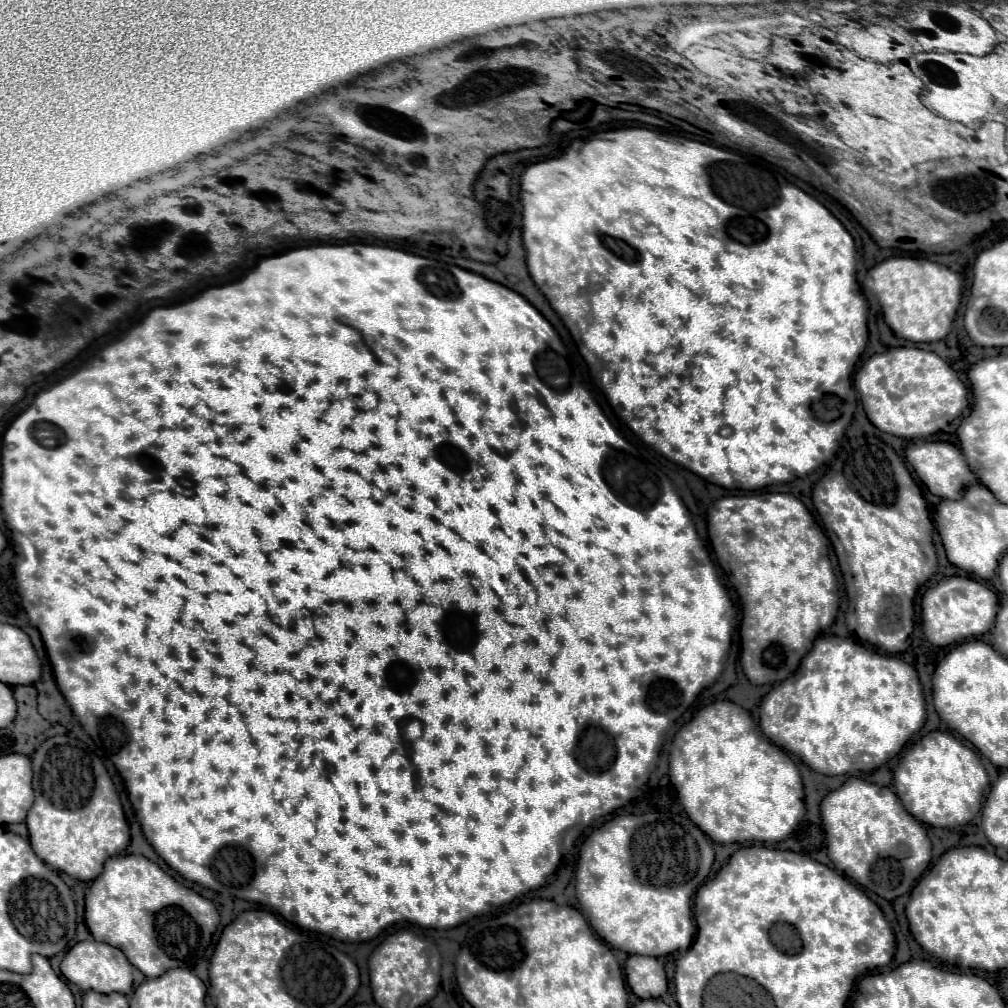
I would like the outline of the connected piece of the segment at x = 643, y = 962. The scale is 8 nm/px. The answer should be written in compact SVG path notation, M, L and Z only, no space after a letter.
M629 956L625 962L627 984L639 998L659 998L667 992L663 964L653 956Z

